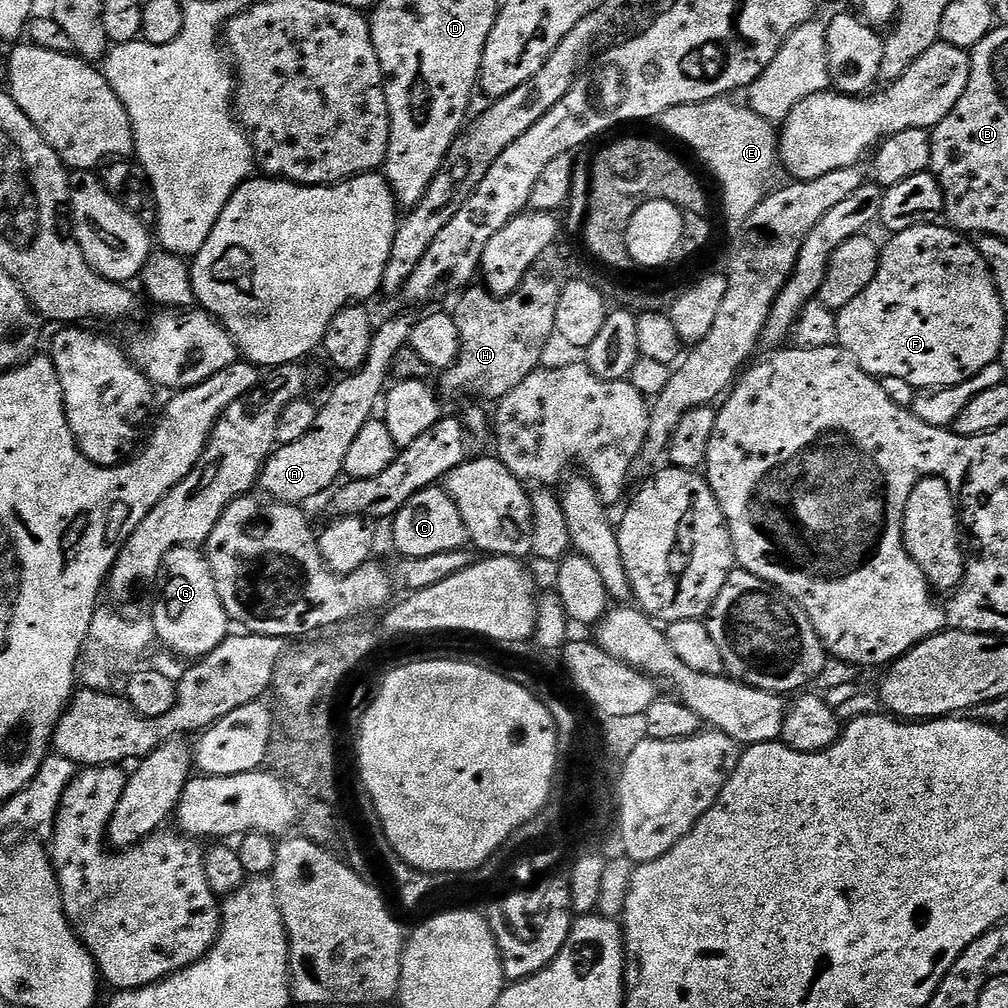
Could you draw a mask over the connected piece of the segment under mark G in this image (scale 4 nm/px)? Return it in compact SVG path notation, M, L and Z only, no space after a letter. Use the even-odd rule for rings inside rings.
M199 547L175 548L166 554L162 575L159 577L160 597L156 609L150 612L156 627L156 639L180 656L199 658L210 654L230 634L230 621L218 598L214 574L207 555Z

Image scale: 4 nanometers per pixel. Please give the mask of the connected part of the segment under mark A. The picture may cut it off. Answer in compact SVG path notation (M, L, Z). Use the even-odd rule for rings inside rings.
M396 316L373 331L366 362L358 371L347 373L340 378L344 380L333 386L328 401L319 405L316 427L310 430L310 434L306 434L306 438L298 438L298 442L279 445L264 463L258 484L267 495L300 506L305 503L303 500L312 500L322 495L336 479L344 476L346 453L350 451L354 438L358 438L362 426L366 426L366 422L377 415L382 397L390 384L388 375L392 372L392 363L400 351L408 348L412 325L411 319Z

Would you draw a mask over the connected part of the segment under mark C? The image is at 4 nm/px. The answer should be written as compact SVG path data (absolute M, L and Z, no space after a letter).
M433 486L422 490L418 494L414 494L414 498L410 498L406 502L406 506L402 506L402 510L396 513L394 519L391 521L392 524L392 540L396 543L397 553L400 556L409 556L410 558L426 558L426 554L446 554L446 550L458 550L459 548L465 547L469 543L468 531L466 530L466 522L462 522L462 514L458 514L458 506L450 498L450 494L443 487Z

